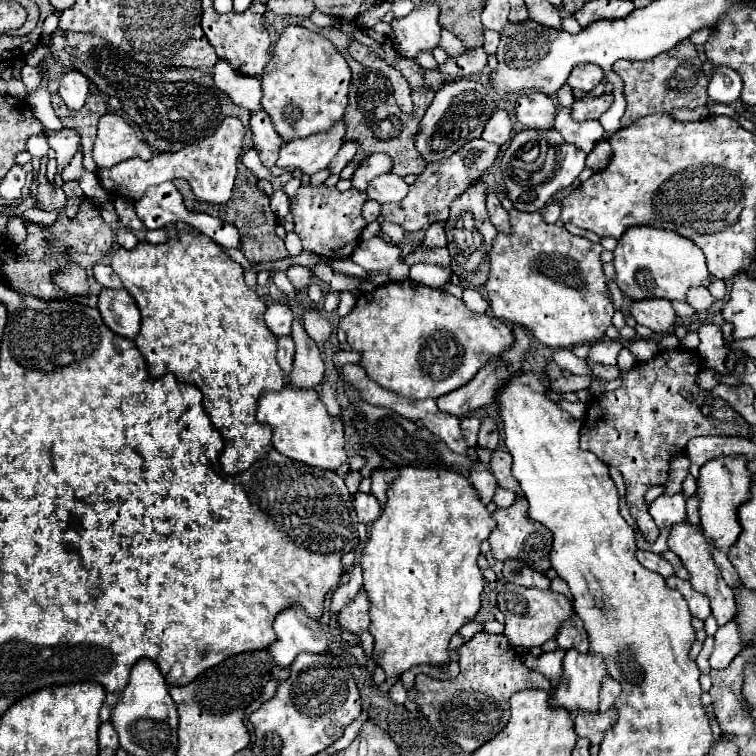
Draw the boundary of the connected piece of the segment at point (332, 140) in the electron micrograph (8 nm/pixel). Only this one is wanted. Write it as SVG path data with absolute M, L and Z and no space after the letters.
M338 122L330 132L290 140L282 146L276 166L294 168L306 176L312 176L328 168L330 160L342 146L342 136L344 136L344 122Z

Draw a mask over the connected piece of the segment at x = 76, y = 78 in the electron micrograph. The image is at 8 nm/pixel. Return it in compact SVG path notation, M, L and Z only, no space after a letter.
M76 70L68 72L62 80L60 80L60 88L58 88L58 94L60 98L68 104L68 108L72 110L80 110L86 102L86 96L88 96L88 78Z

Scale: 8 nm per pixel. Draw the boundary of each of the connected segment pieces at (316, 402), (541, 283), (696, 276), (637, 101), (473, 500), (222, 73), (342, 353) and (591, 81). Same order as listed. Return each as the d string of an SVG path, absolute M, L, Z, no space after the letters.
M286 386L280 392L264 392L258 400L256 420L272 428L272 446L296 462L324 470L338 470L342 464L350 462L344 448L344 424L326 412L326 406L314 390L300 392Z
M510 210L512 234L498 234L490 250L490 276L486 282L490 308L496 318L520 324L528 330L540 344L548 348L574 348L578 344L594 344L602 340L606 328L612 324L614 304L608 298L608 286L600 262L600 244L592 244L586 238L570 234L564 226L546 224L538 212L520 212Z
M650 226L628 228L618 240L612 262L616 270L616 284L624 298L632 302L650 298L686 300L686 292L694 286L700 286L708 278L704 252L692 240L686 240L672 230Z
M690 38L676 44L676 48L670 48L668 52L654 56L652 60L642 60L642 62L618 60L614 64L614 72L624 82L626 112L622 116L622 126L630 126L638 118L644 118L648 114L670 112L674 108L696 108L696 106L706 106L708 102L706 96L708 76L704 74L702 60Z
M404 466L400 468L400 476L394 480L392 488L388 488L388 502L384 506L382 516L372 522L370 526L370 534L366 540L366 546L360 554L360 566L362 566L362 574L364 574L364 590L368 594L370 600L370 634L374 636L374 660L384 668L386 672L386 682L382 684L382 690L388 692L388 688L394 684L394 680L410 670L412 666L418 664L442 664L448 662L448 644L450 638L464 626L464 622L468 618L474 618L476 612L480 610L480 598L484 592L484 578L480 574L480 568L476 564L476 558L480 554L480 544L484 540L488 540L490 532L494 530L494 520L490 516L490 512L486 510L486 506L480 502L476 488L472 486L472 482L456 468L412 468L412 466Z
M216 62L214 70L214 84L226 92L226 96L240 108L246 108L248 112L258 112L260 110L260 98L262 98L262 86L258 78L250 76L240 76L228 62Z
M336 350L332 354L334 366L344 366L344 364L350 364L350 362L358 362L358 358L360 358L358 352L346 352L346 350Z
M580 64L568 76L568 84L582 92L590 92L602 82L602 78L604 78L604 72L602 68L596 68L596 64Z

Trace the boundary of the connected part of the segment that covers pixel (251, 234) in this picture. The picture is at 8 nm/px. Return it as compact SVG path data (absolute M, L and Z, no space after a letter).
M242 170L242 182L236 182L232 192L232 198L218 206L218 204L204 204L204 202L198 202L196 198L192 198L192 192L190 192L190 185L185 179L176 179L174 184L178 188L178 192L184 196L184 206L190 210L190 212L204 212L204 214L210 214L210 216L216 216L232 226L238 228L240 232L240 250L242 254L246 256L246 260L250 262L274 262L274 260L280 260L280 258L286 258L288 252L284 248L284 242L282 238L276 236L274 228L276 228L276 214L270 210L270 202L268 202L268 196L262 194L258 188L256 188L256 176L250 174L248 170L244 172Z

